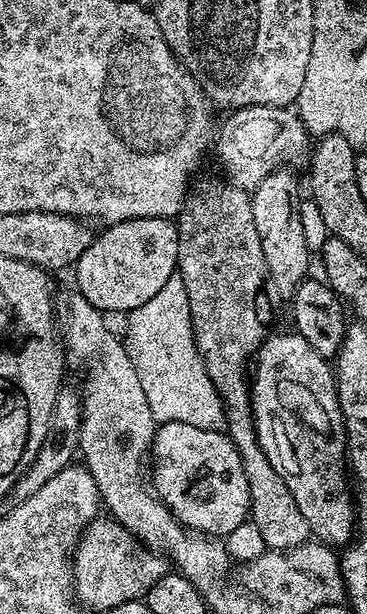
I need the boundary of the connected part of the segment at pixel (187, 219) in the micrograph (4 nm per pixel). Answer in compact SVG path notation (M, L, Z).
M205 178L185 195L185 203L175 219L179 236L177 273L187 292L197 351L221 397L225 430L243 460L251 521L259 528L268 549L290 550L310 541L309 525L303 520L283 476L271 468L271 462L259 448L253 423L251 359L269 337L269 321L273 318L265 295L263 244L259 244L259 231L251 213L250 191L220 181Z

